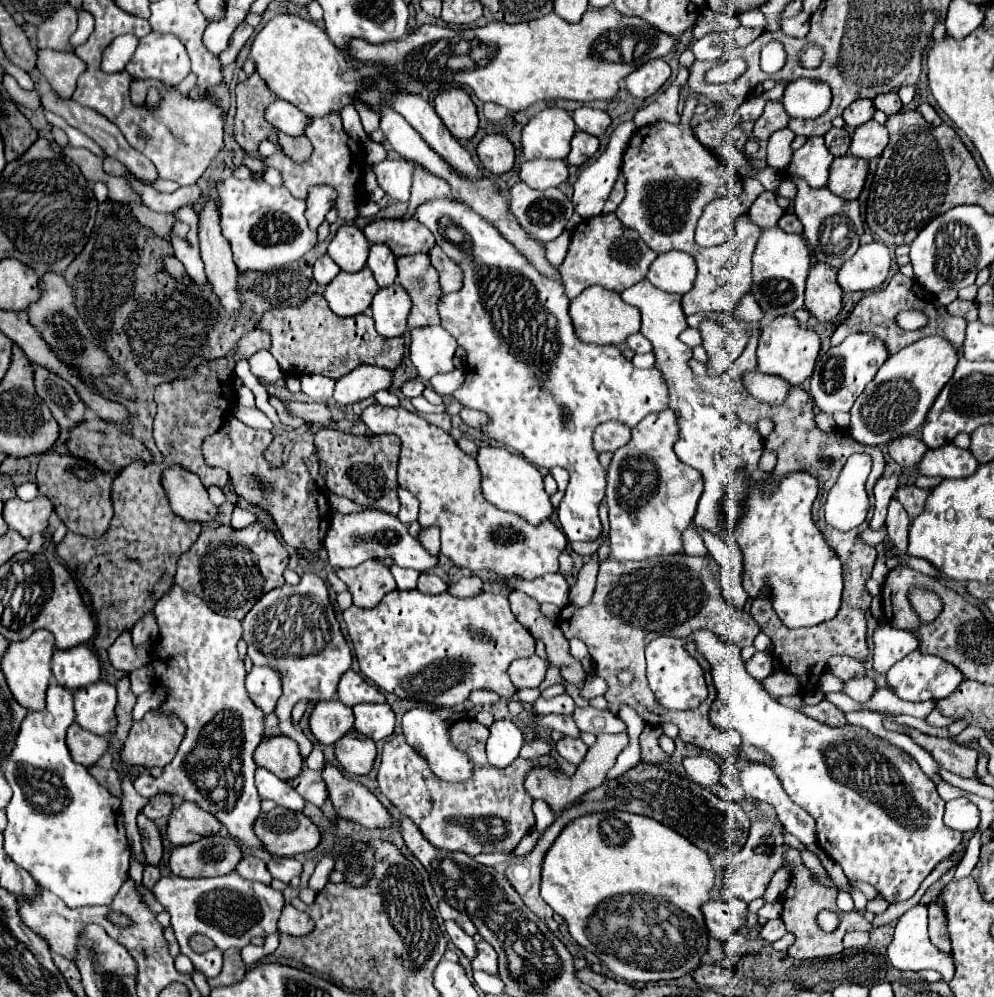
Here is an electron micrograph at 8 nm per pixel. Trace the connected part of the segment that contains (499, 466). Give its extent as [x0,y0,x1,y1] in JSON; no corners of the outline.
[477,446,555,526]

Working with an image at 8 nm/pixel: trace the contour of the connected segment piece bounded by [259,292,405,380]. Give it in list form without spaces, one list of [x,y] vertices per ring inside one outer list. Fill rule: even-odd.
[[[319,292],[311,294],[299,306],[267,310],[261,316],[259,326],[271,334],[273,344],[269,352],[279,362],[281,370],[295,376],[323,374],[337,380],[349,374],[359,364],[383,366],[393,370],[399,366],[405,350],[403,338],[383,338],[381,334],[377,334],[373,318],[369,314],[359,314],[355,318],[335,316]]]

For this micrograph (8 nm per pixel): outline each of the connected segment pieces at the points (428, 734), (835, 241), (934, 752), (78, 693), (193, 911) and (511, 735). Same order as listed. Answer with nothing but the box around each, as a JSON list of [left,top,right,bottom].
[[403,708,473,782],[793,180,863,268],[907,728,977,778],[73,682,117,736],[153,872,285,978],[487,718,523,768]]

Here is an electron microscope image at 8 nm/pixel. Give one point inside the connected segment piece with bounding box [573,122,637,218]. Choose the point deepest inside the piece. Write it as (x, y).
(594, 185)

